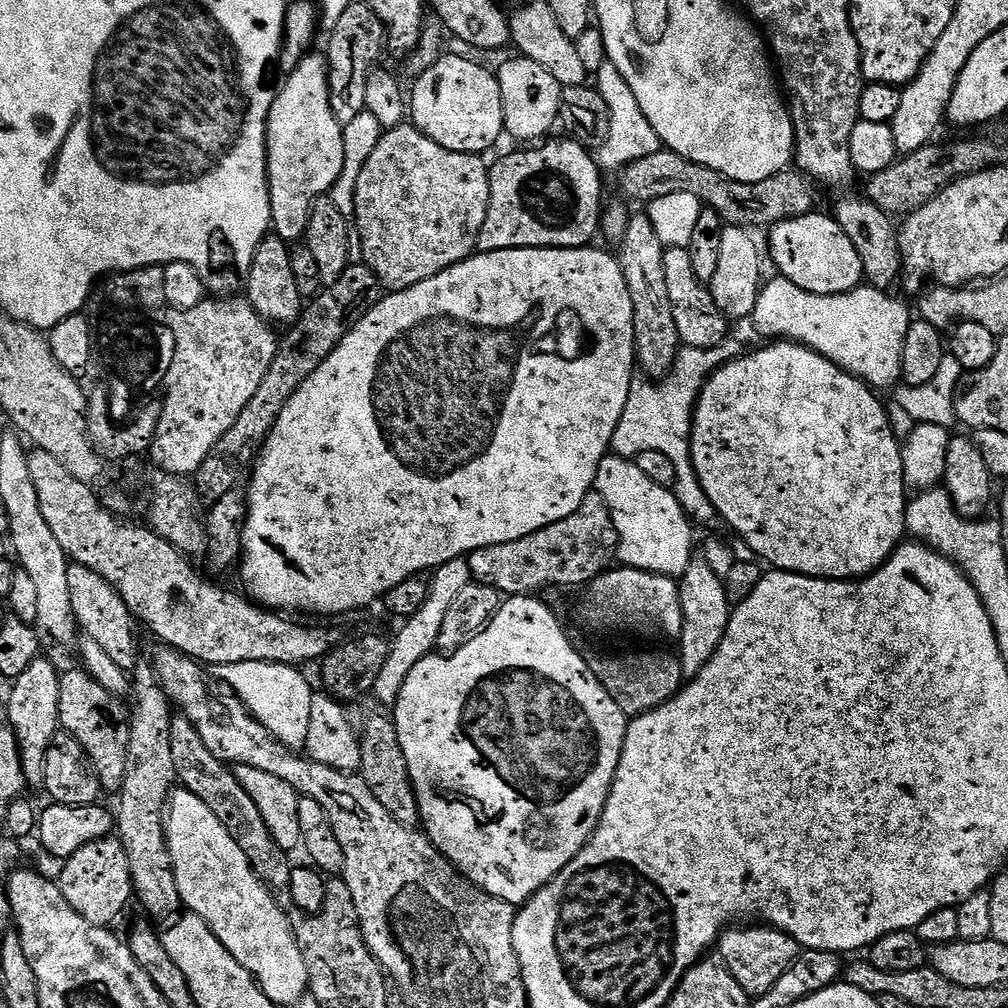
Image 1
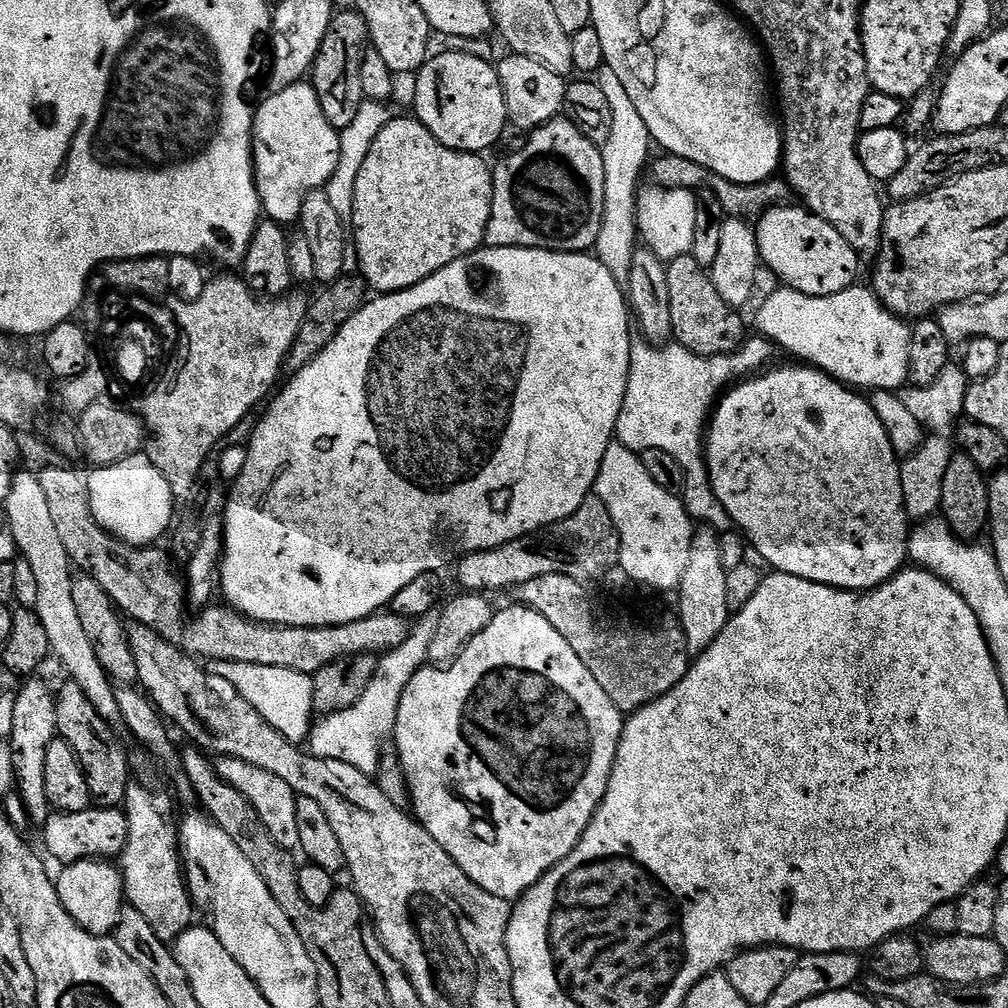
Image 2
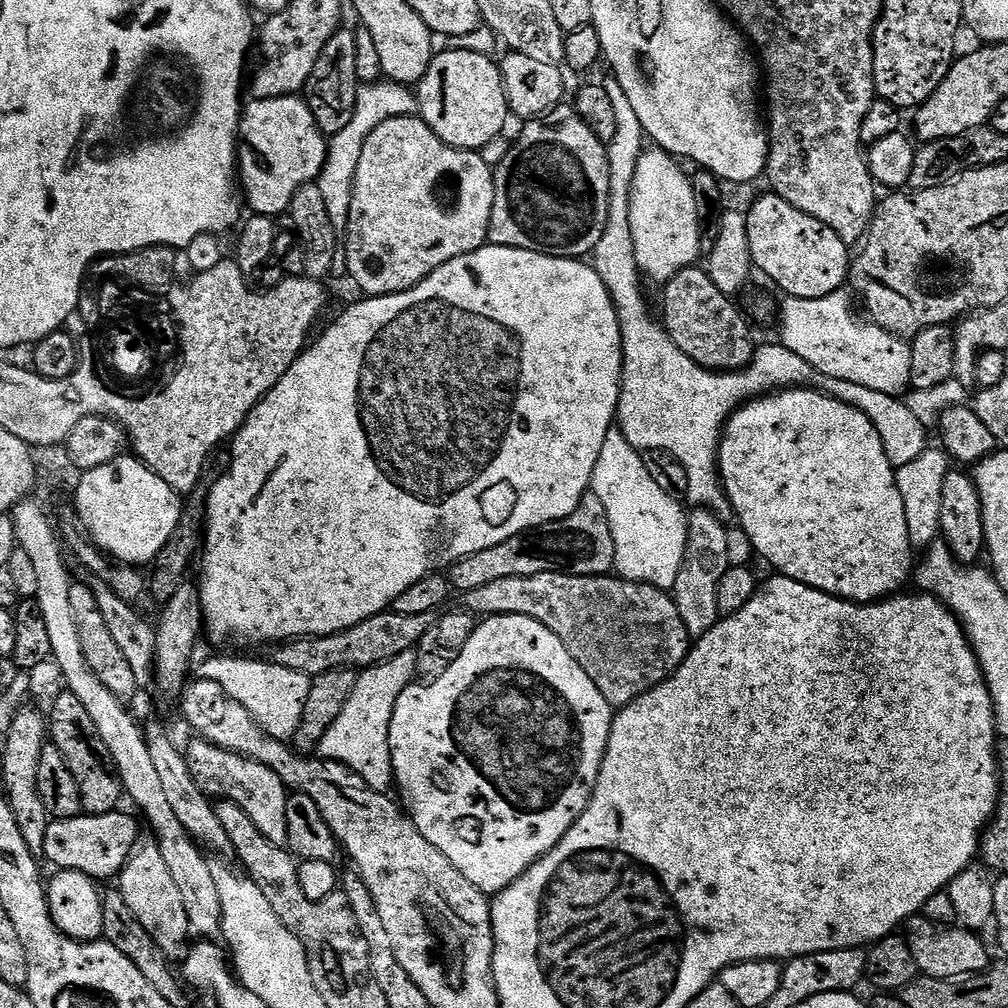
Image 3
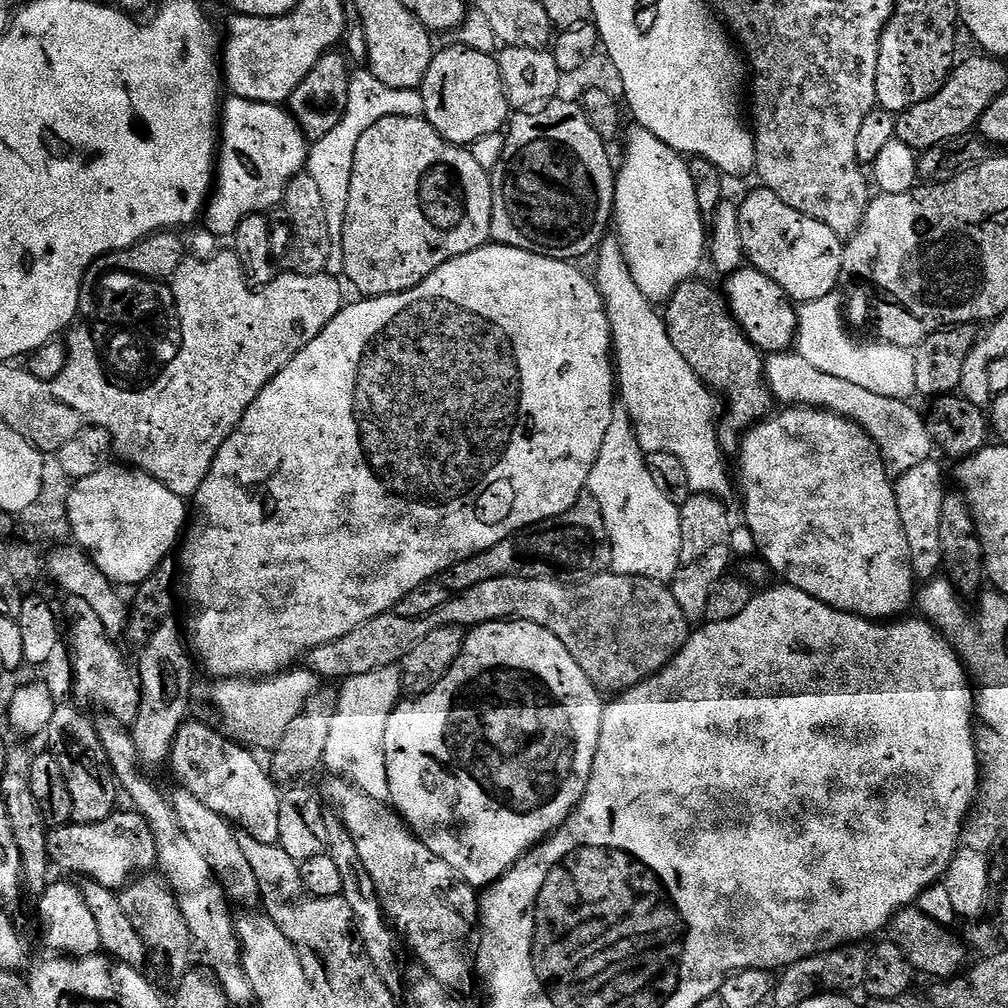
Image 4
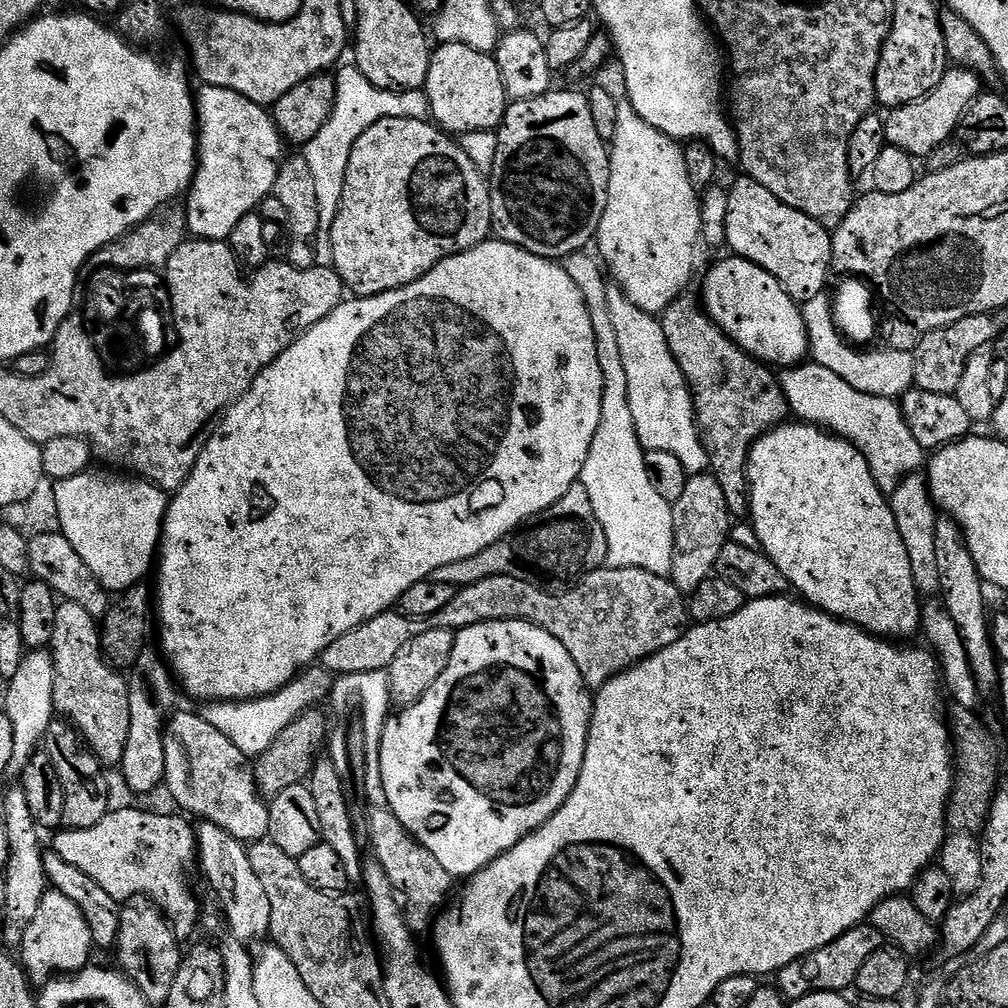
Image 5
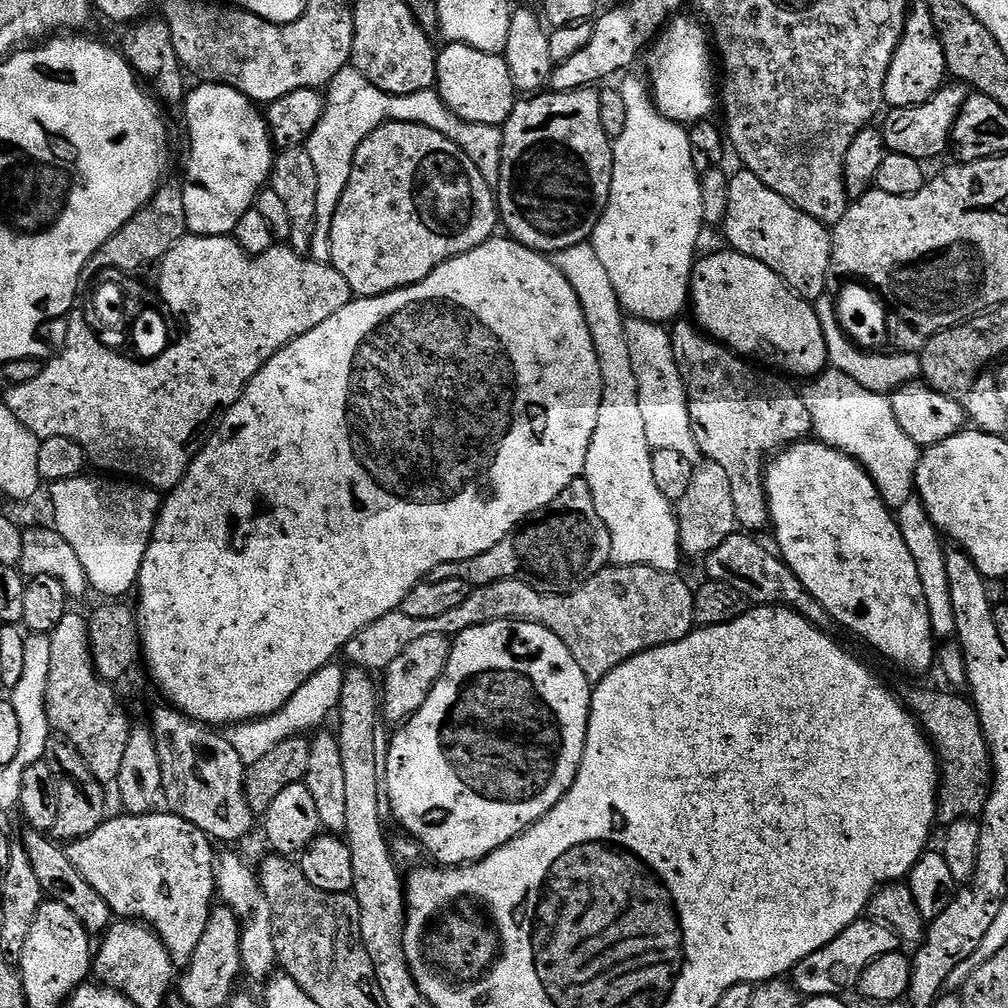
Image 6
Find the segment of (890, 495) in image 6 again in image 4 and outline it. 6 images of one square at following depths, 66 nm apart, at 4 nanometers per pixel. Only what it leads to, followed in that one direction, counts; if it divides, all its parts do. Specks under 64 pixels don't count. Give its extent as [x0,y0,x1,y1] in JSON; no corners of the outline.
[764,351,934,478]

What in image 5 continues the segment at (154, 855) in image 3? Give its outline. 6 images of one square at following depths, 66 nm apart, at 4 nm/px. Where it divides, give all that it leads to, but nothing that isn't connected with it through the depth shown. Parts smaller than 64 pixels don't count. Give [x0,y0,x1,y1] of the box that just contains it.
[114,899,182,1006]

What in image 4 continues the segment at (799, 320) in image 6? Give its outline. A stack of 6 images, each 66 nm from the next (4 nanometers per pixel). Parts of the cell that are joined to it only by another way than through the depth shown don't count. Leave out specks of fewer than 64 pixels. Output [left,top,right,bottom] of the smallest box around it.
[726,266,797,354]

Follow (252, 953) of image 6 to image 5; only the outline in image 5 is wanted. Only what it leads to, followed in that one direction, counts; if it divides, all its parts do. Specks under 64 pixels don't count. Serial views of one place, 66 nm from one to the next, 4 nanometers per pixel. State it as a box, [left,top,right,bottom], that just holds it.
[196,823,270,946]

